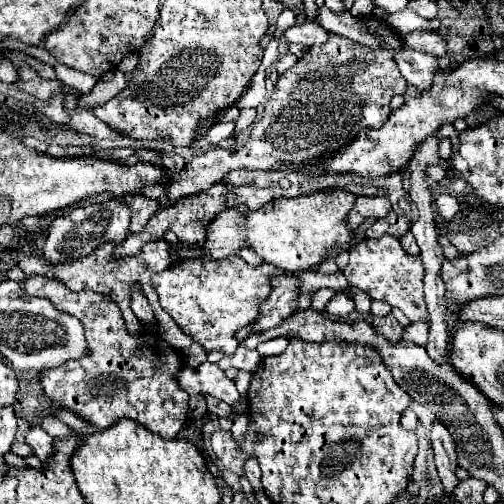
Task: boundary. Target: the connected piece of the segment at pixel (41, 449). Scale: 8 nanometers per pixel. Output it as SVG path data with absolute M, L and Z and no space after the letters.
M32 426L28 436L26 436L26 444L30 444L34 448L34 454L42 460L48 462L50 454L54 452L54 438L48 436L40 426Z

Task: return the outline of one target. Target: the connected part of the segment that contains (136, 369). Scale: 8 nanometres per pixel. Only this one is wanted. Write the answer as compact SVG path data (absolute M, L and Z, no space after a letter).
M30 276L22 284L22 288L30 296L48 298L58 310L76 316L84 324L84 330L86 330L86 340L90 346L88 356L84 356L80 360L70 360L58 368L52 368L52 370L46 370L40 374L44 392L54 402L58 402L62 408L72 410L82 420L88 420L98 430L110 428L112 424L116 424L116 420L130 418L130 420L136 420L138 424L142 424L144 428L148 428L150 432L160 434L162 438L178 436L178 430L186 424L188 414L190 414L188 412L188 394L178 386L178 380L176 380L176 376L182 368L182 360L180 360L178 352L168 346L168 342L164 338L160 338L158 334L140 334L140 336L128 334L120 308L110 298L96 294L92 290L72 292L60 280L48 280L44 276Z

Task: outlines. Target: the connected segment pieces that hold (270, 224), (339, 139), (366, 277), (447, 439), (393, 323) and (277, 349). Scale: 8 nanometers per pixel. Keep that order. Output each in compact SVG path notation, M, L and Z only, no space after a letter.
M320 190L298 198L274 200L256 212L248 212L246 218L242 218L234 208L228 208L206 226L208 240L204 244L204 256L234 256L238 254L240 246L250 246L264 258L264 262L274 264L286 272L314 270L336 252L350 250L354 230L348 228L346 216L354 202L356 196L350 192Z
M376 18L364 22L370 32L390 44L390 50L370 50L336 34L330 34L326 44L312 46L304 58L278 78L274 92L268 102L264 102L262 118L254 124L244 146L236 150L236 154L210 148L194 156L182 172L170 176L164 188L168 202L174 204L180 198L206 192L212 184L220 182L224 174L236 168L296 172L309 179L318 177L324 170L316 166L306 168L302 162L310 162L310 158L318 158L318 154L330 154L330 150L342 150L360 130L382 126L390 114L392 96L404 94L408 86L394 62L394 48L402 44L402 40L388 24Z
M386 234L378 240L362 240L360 244L356 244L350 250L350 262L344 268L344 276L352 286L364 290L372 300L382 300L394 308L400 308L410 318L410 322L416 322L420 318L428 320L422 292L422 260L420 256L408 256L394 236Z
M434 422L430 440L432 440L432 450L434 450L434 464L436 464L444 494L452 496L454 488L460 484L460 478L456 476L458 462L456 462L456 454L454 454L454 450L456 450L454 440L452 440L450 432L446 430L446 426L442 426L440 422Z
M374 316L372 318L372 328L376 334L384 336L390 344L396 344L402 340L402 332L404 332L404 326L392 316Z
M278 337L274 338L274 340L268 340L268 342L258 344L258 348L256 348L256 350L260 352L260 356L262 356L262 358L266 358L266 356L274 356L274 354L284 352L284 350L286 350L286 346L288 346L288 338Z

